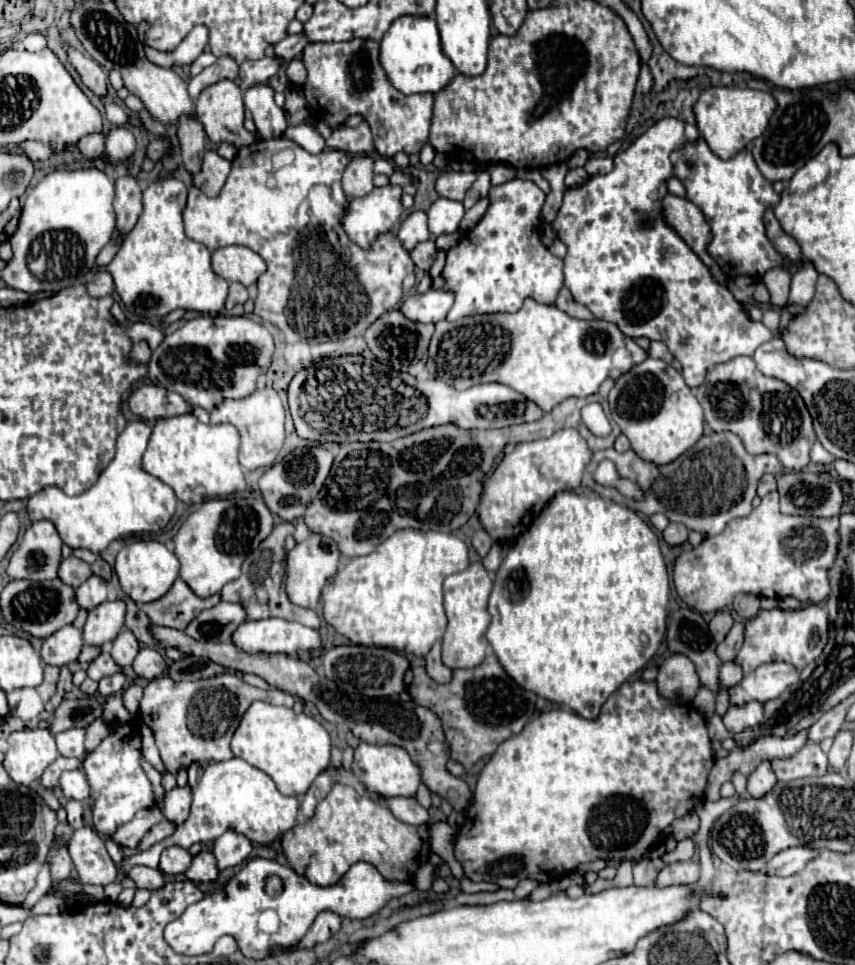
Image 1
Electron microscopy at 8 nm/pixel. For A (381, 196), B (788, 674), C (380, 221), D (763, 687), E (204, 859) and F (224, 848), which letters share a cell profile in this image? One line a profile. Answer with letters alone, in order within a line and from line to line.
A C
B D
E
F

